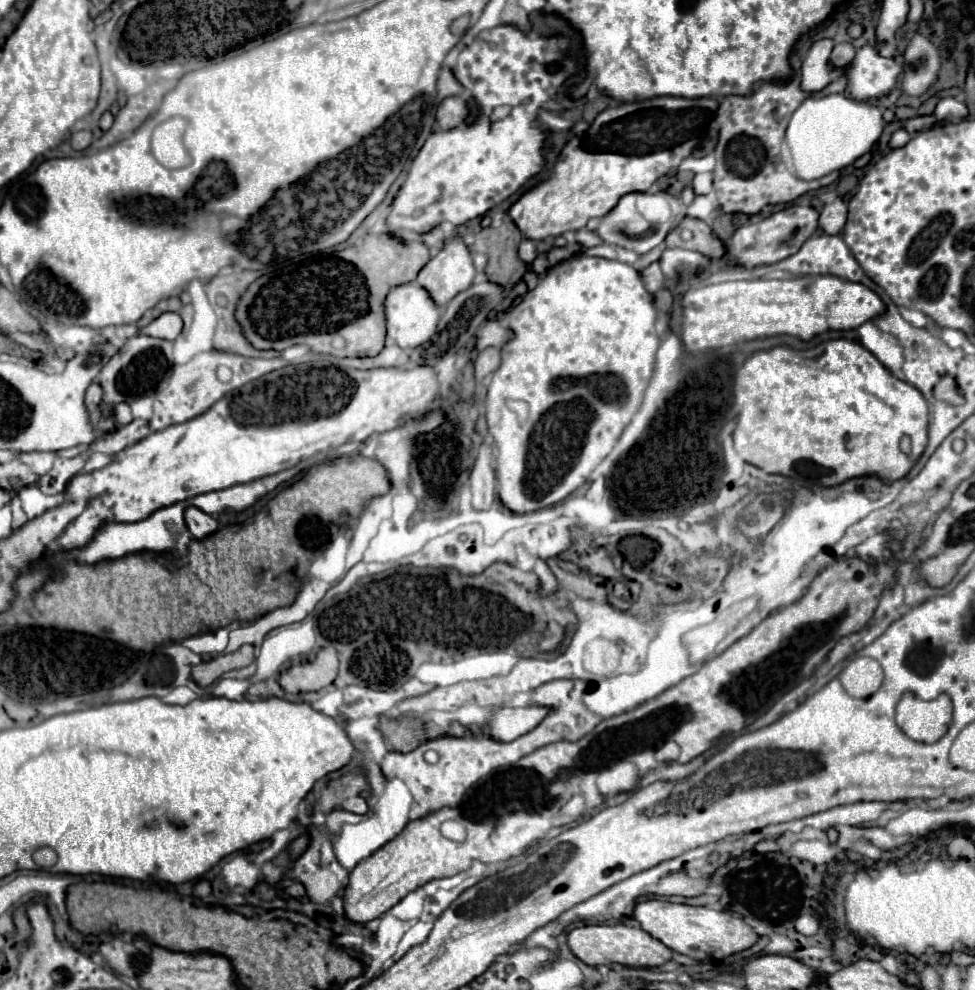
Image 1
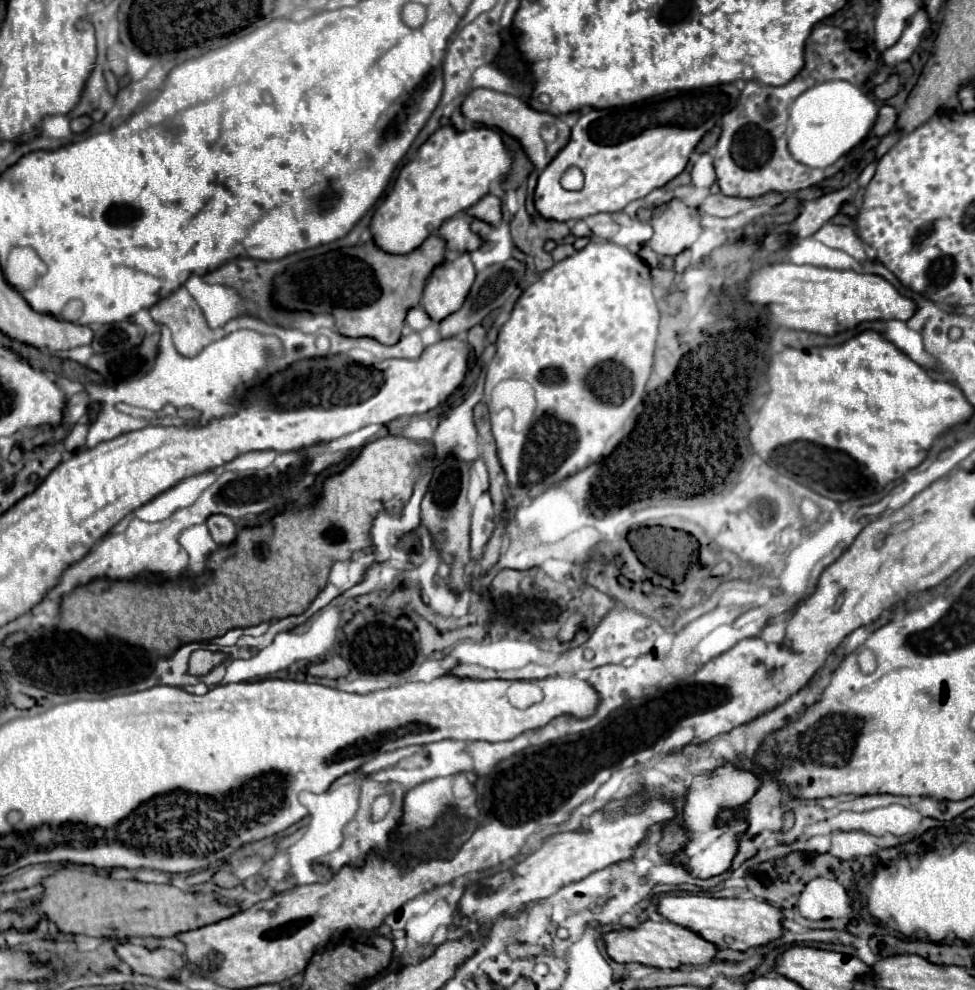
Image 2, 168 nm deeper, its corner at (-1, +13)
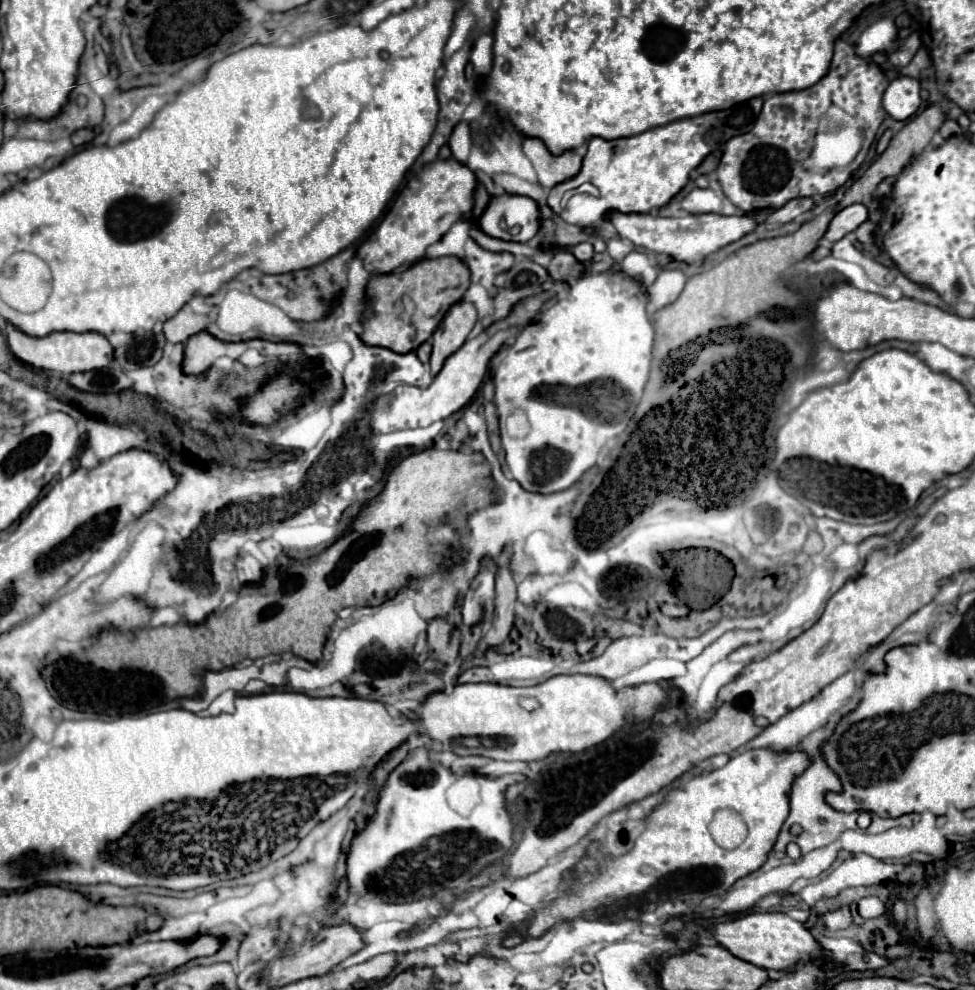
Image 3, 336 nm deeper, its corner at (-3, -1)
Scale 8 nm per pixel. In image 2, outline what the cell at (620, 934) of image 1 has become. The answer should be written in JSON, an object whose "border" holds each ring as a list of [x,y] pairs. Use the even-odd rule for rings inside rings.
{"border":[[[643,921],[637,927],[625,927],[625,929],[617,929],[617,931],[607,931],[601,935],[603,945],[607,949],[607,955],[617,961],[617,963],[641,963],[641,965],[649,965],[649,967],[657,967],[657,969],[675,969],[681,963],[689,963],[689,965],[701,965],[701,963],[709,963],[715,957],[715,945],[701,939],[699,935],[695,935],[693,931],[679,927],[675,923],[669,921]]]}

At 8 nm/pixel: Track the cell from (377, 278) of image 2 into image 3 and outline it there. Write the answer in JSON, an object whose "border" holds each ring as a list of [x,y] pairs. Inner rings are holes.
{"border":[[[439,257],[439,259],[425,259],[415,263],[405,273],[389,273],[381,277],[373,277],[369,283],[369,295],[373,299],[371,311],[367,313],[367,321],[363,325],[361,339],[369,345],[387,347],[395,353],[409,353],[415,351],[421,343],[425,343],[433,331],[441,325],[445,311],[453,307],[453,303],[461,301],[465,291],[469,289],[471,275],[469,267],[459,257]],[[403,295],[407,295],[415,303],[415,313],[411,315],[411,323],[401,319],[403,315]]]}

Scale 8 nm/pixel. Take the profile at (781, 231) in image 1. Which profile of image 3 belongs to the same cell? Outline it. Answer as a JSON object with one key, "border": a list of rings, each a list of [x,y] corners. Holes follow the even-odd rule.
{"border":[[[861,203],[849,205],[847,209],[839,211],[833,217],[833,221],[831,221],[831,225],[829,225],[827,233],[825,233],[825,239],[829,239],[829,241],[843,239],[851,231],[855,231],[863,221],[867,221],[867,215],[869,213],[867,213],[867,207],[865,205],[861,205]]]}

